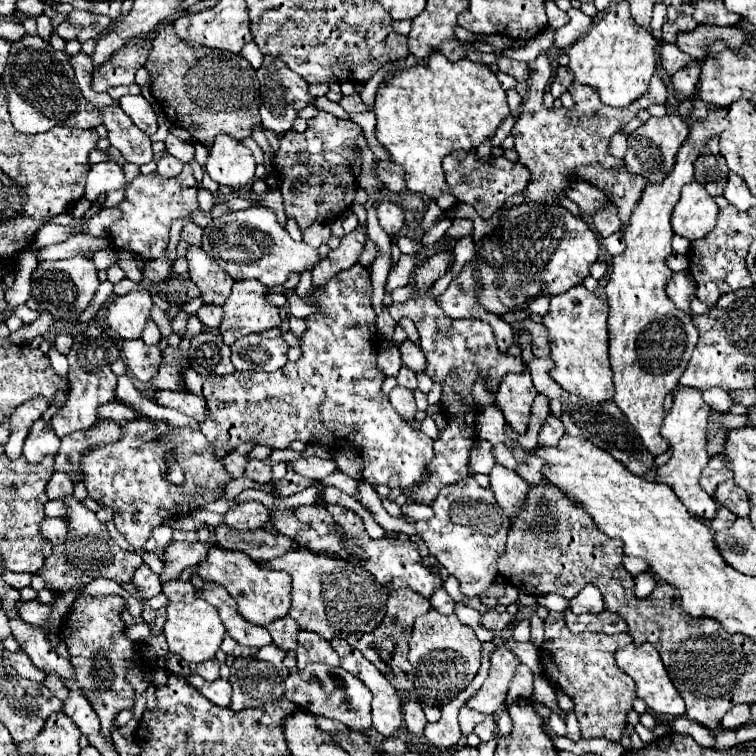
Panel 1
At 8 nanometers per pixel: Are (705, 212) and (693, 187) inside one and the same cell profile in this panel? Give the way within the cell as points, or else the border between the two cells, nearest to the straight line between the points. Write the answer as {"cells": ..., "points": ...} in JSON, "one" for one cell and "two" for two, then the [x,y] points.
{"cells":"one","points":[[693,207]]}

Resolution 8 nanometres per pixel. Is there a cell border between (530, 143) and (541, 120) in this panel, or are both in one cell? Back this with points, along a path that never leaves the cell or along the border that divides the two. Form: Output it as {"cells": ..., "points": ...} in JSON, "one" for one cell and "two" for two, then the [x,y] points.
{"cells":"one","points":[[529,130]]}

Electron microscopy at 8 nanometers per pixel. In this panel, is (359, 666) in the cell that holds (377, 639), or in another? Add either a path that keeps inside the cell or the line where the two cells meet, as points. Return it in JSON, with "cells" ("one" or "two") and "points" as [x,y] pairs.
{"cells":"two","points":[[356,648],[374,666],[377,666],[384,676],[391,680],[394,688],[402,695]]}

